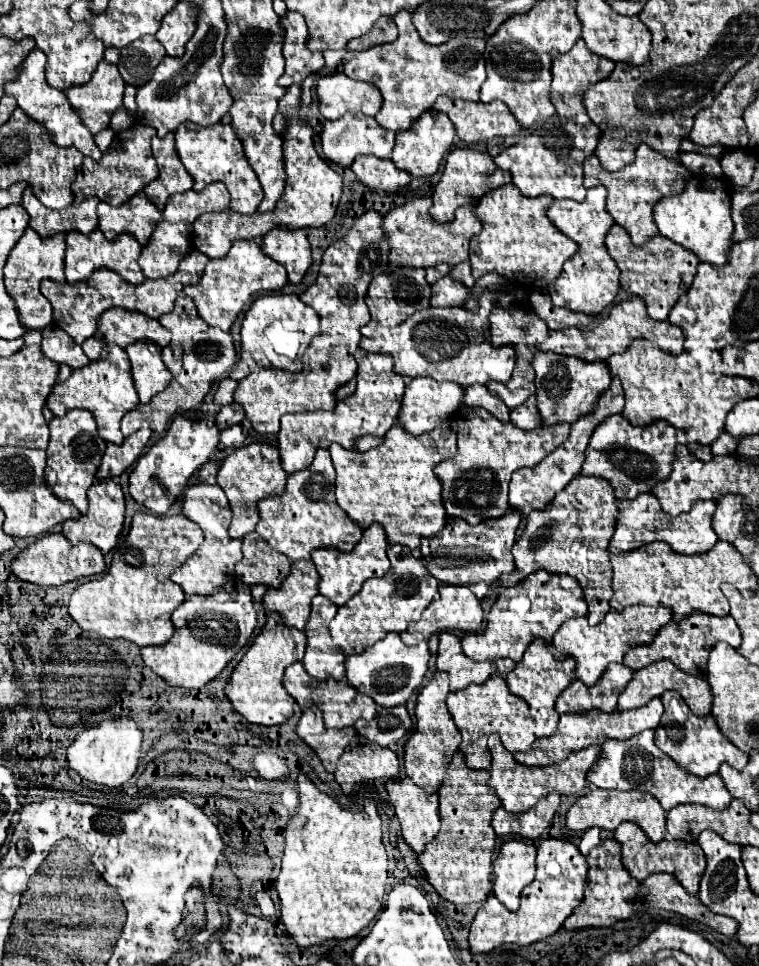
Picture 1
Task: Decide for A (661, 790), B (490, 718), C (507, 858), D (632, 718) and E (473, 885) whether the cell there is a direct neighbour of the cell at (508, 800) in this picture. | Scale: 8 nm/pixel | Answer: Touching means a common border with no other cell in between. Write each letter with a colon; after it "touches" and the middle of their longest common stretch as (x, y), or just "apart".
A: touches (591, 766)
B: touches (502, 744)
C: apart
D: touches (554, 763)
E: touches (492, 789)

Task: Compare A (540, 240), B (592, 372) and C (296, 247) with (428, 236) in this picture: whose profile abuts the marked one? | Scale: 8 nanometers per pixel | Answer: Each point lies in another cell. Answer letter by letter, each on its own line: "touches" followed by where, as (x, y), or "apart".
A: touches (476, 233)
B: apart
C: apart

